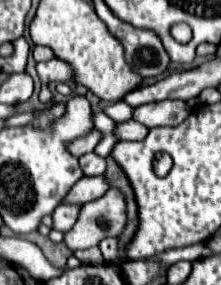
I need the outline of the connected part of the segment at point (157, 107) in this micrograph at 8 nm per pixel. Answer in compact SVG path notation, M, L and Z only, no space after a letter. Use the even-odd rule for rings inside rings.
M163 100L155 104L143 104L135 108L135 120L147 128L155 126L177 126L191 114L191 108L183 100Z

